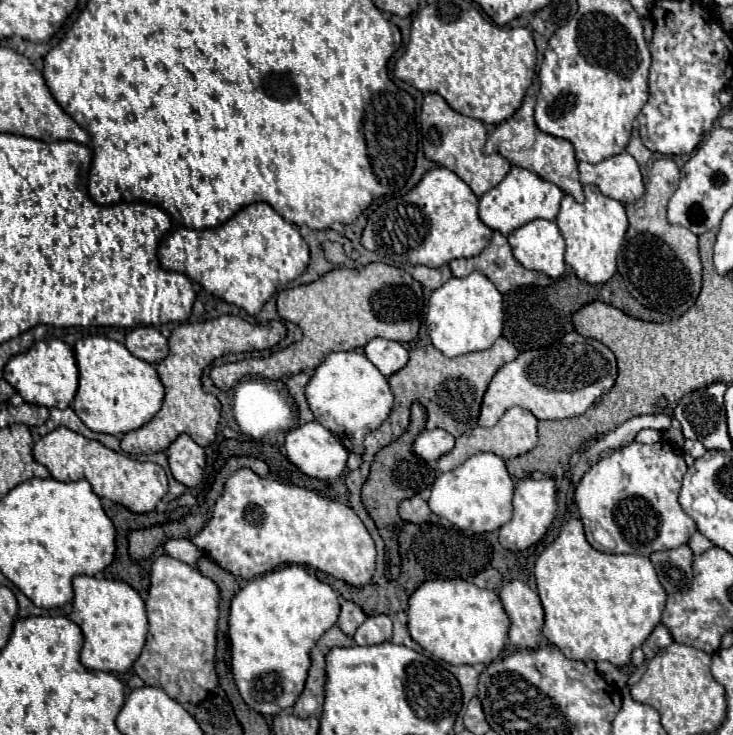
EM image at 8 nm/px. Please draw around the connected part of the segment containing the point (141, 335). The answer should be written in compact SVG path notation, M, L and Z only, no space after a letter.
M137 326L137 328L133 328L125 336L125 348L133 356L137 356L137 358L141 358L141 360L145 360L149 364L161 362L167 356L167 352L169 352L167 340L151 326Z

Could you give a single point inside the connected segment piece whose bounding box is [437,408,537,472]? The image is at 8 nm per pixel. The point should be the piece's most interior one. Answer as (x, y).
(516, 433)

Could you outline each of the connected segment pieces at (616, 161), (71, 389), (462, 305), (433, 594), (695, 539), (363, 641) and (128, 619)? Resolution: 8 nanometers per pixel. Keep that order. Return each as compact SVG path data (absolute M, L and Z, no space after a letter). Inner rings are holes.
M627 152L611 156L599 164L579 162L581 184L595 184L605 196L629 204L643 196L643 178L635 158Z
M45 338L35 342L27 352L13 356L5 364L3 378L17 390L17 394L35 406L45 406L45 408L61 408L65 410L77 392L77 362L73 356L71 346L57 338Z
M471 272L467 278L447 280L443 286L433 290L427 306L425 324L433 346L449 358L491 348L503 332L501 302L503 298L499 290L481 272Z
M455 580L423 582L409 598L407 630L411 638L447 664L491 664L507 642L509 620L497 592Z
M695 532L691 538L689 538L689 548L695 552L695 554L703 554L705 550L709 550L713 544L701 534L701 532Z
M385 614L369 616L355 632L353 640L359 646L373 646L391 640L391 618Z
M75 576L73 578L73 612L69 618L83 630L85 644L81 650L81 662L89 670L101 672L125 672L137 660L145 646L147 616L143 598L123 580Z

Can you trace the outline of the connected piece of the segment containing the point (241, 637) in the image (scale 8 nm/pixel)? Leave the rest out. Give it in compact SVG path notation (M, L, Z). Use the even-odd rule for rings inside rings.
M285 566L283 570L273 570L247 582L233 596L229 608L231 672L245 704L263 716L275 716L287 708L293 708L305 686L309 670L309 650L319 640L319 636L337 622L337 616L339 594L329 584L319 582L303 566Z

